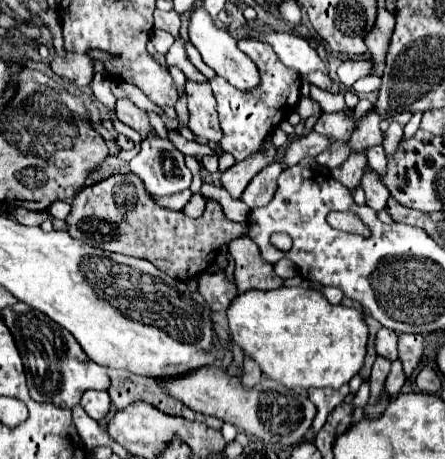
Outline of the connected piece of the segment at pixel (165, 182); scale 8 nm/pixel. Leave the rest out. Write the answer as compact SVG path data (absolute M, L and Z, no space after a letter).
M161 137L141 141L139 153L129 163L131 171L143 179L145 189L155 197L167 197L189 189L191 171L185 167L183 153Z

